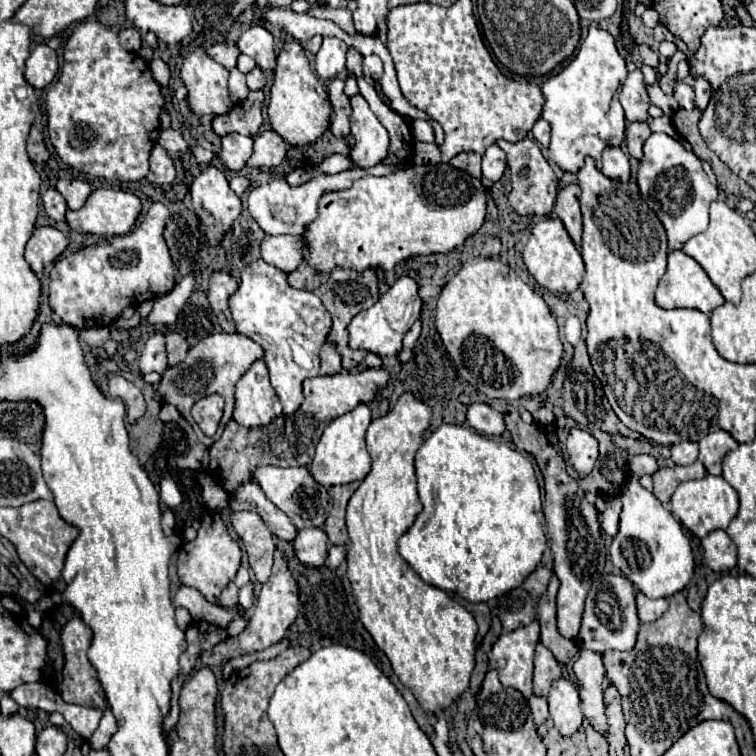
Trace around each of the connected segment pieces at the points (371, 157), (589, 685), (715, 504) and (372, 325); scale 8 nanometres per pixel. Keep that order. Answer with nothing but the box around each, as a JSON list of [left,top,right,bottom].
[[350,94,388,168],[574,650,608,734],[672,476,738,538],[348,276,422,356]]

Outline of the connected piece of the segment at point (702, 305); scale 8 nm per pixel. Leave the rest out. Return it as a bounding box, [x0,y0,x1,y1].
[656,250,724,314]

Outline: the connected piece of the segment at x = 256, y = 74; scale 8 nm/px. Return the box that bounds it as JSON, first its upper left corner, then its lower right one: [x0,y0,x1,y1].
[248,68,266,90]

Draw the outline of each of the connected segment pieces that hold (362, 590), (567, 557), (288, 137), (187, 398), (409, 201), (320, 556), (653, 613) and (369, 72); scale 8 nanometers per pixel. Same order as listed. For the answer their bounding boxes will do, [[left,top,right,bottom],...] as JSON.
[[346,392,478,714],[506,412,606,640],[270,40,334,146],[158,332,264,446],[302,164,486,274],[292,528,328,568],[636,592,668,622],[364,54,382,82]]

